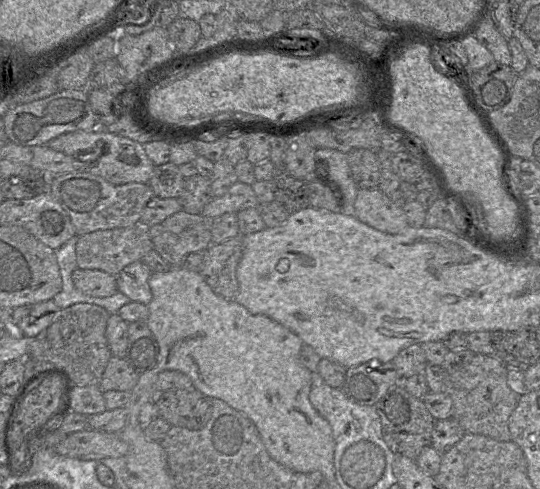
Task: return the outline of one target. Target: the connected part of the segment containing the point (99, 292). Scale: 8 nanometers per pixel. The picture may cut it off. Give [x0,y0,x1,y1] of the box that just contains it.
[72,268,118,298]

